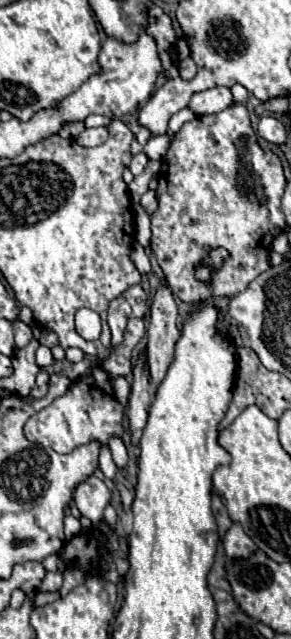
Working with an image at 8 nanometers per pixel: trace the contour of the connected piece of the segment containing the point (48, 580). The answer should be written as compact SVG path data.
M48 572L38 590L40 592L56 592L60 586L62 586L62 574L60 572Z

